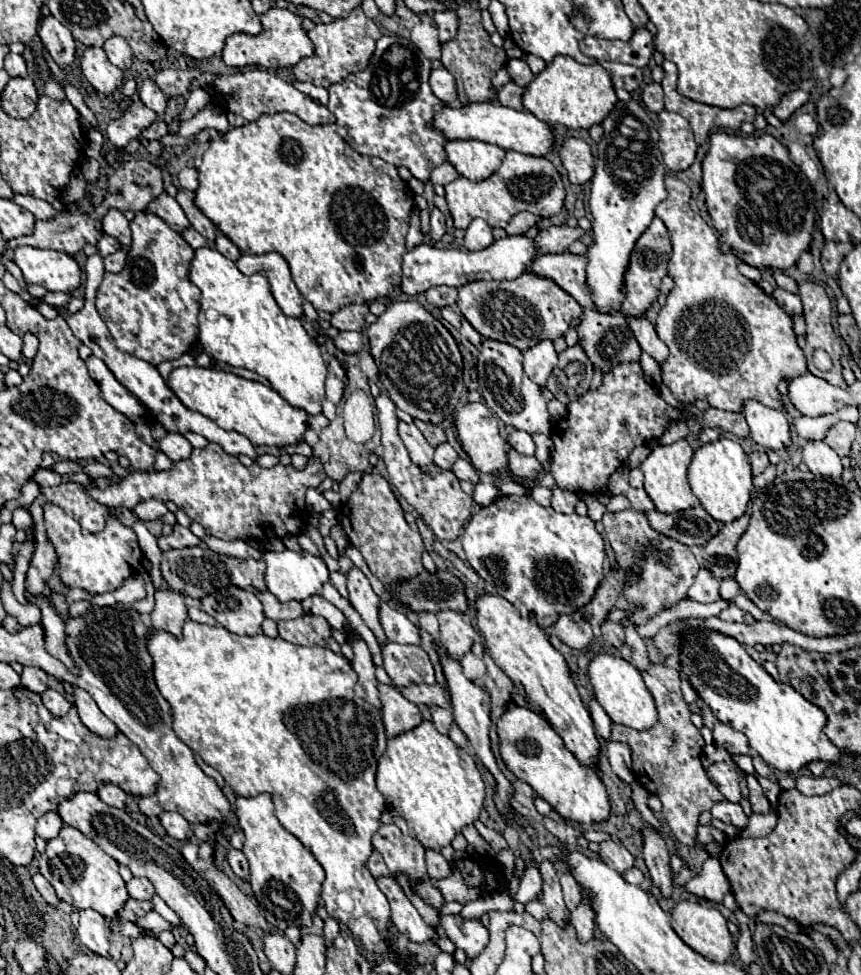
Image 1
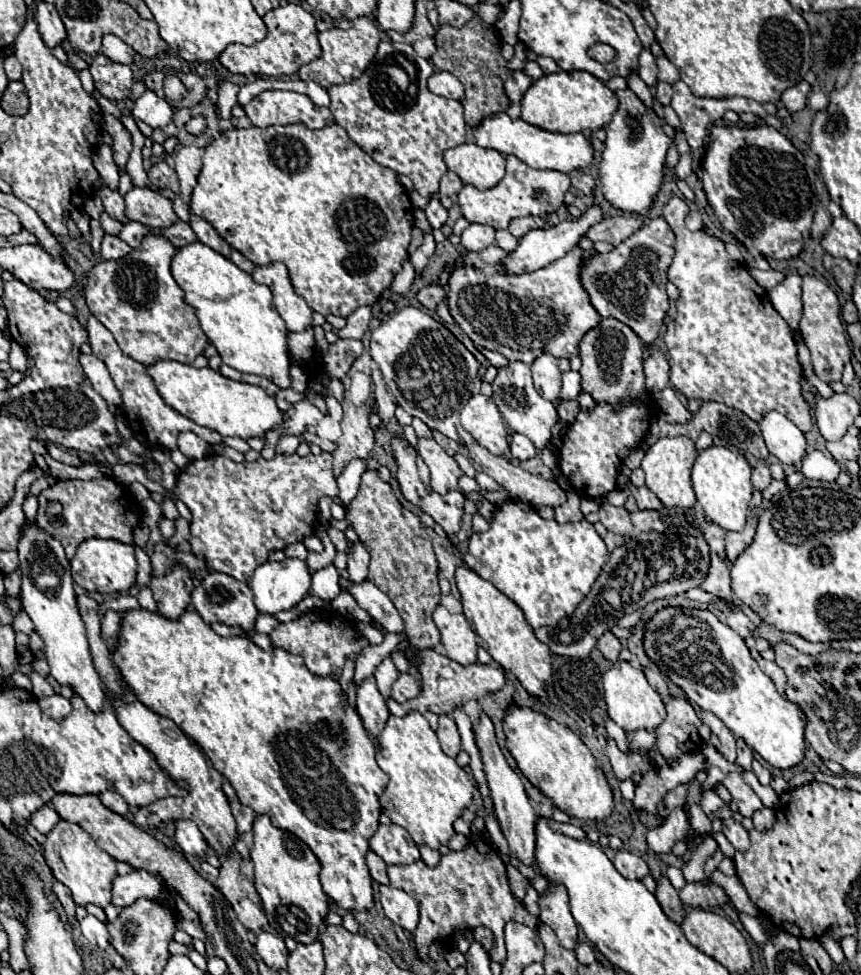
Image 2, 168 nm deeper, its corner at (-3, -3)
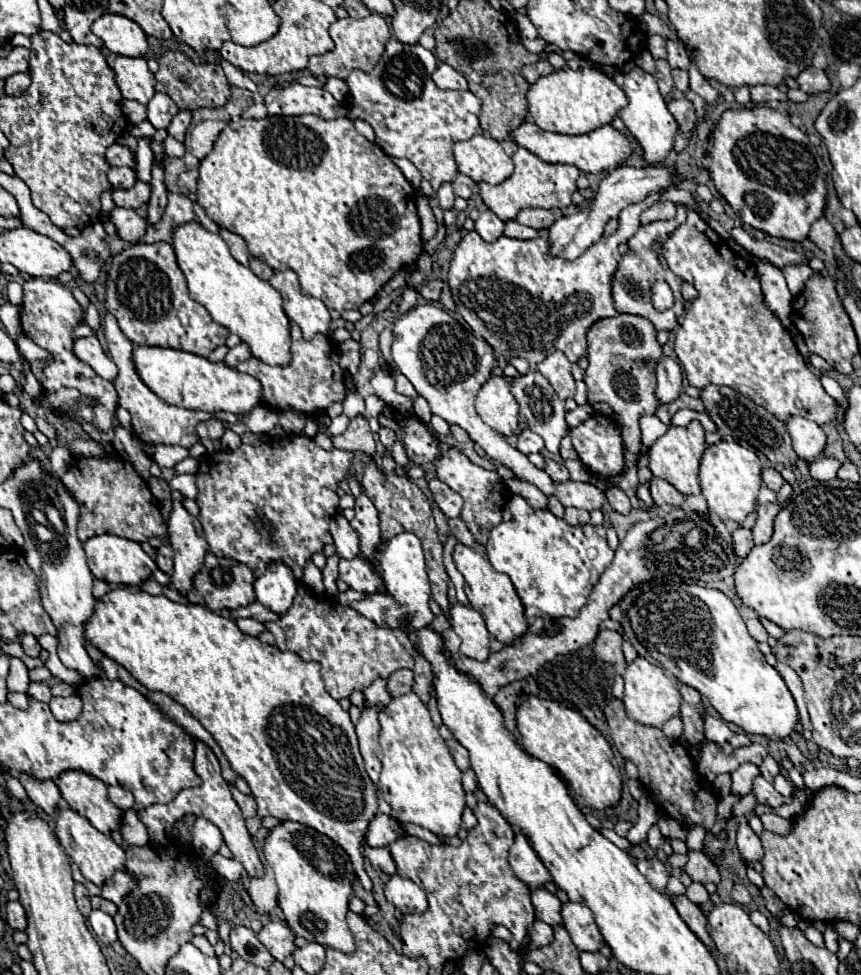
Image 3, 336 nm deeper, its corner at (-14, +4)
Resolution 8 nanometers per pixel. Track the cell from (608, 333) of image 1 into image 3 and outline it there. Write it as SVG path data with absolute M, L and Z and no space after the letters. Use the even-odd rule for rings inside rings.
M620 313L610 319L600 319L588 329L588 369L584 375L584 383L588 387L586 401L594 405L598 401L608 403L618 415L618 425L622 429L624 439L624 475L618 481L618 487L630 497L634 509L654 511L654 507L646 507L638 495L638 455L640 455L640 417L652 415L658 411L660 401L656 397L656 363L662 357L662 347L656 341L656 329L648 319L638 315Z

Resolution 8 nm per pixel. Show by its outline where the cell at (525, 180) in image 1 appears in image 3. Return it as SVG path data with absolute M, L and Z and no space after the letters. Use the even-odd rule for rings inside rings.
M524 147L512 155L514 173L500 185L480 183L480 197L486 207L496 213L502 221L510 221L518 215L520 209L526 207L542 207L542 209L564 209L572 205L572 193L576 191L576 179L580 177L580 169L574 165L550 165Z

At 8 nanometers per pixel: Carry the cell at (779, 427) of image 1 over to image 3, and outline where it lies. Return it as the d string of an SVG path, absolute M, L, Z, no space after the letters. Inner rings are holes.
M792 415L786 421L786 429L792 439L792 447L800 459L812 461L818 457L826 445L826 435L814 421L808 421L804 417Z

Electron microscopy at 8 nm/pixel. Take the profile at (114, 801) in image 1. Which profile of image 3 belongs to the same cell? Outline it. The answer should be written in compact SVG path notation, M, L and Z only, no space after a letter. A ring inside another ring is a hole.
M120 785L108 787L108 797L110 797L110 801L112 801L118 809L122 809L122 811L128 811L128 809L134 807L134 795L132 795L128 789L120 787Z

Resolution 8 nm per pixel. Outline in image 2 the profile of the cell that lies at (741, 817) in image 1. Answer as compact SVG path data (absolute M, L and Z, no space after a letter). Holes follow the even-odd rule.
M727 818L727 820L723 820L723 830L721 830L725 836L727 836L727 840L733 844L733 848L737 850L737 852L743 852L743 850L747 850L751 844L749 844L749 834L747 834L747 830L739 824L739 822L735 822L733 818Z

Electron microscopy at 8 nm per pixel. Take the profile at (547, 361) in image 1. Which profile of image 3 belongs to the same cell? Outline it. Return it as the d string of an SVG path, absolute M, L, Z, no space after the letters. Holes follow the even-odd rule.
M554 351L552 355L548 355L536 369L550 381L550 385L554 387L554 391L562 401L574 397L576 387L574 387L574 377L570 373L570 361L562 351Z

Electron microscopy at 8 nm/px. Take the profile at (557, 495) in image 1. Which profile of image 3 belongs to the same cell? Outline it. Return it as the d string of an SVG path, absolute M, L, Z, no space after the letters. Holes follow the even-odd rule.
M566 507L566 515L564 515L564 519L566 519L570 525L586 525L586 523L590 523L590 513L584 511L584 509Z

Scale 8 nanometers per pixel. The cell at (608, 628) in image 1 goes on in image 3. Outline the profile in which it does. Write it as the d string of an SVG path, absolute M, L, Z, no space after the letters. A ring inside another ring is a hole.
M608 629L600 631L594 641L594 651L596 651L596 657L602 661L626 665L624 653L622 653L622 635L618 631L608 631Z

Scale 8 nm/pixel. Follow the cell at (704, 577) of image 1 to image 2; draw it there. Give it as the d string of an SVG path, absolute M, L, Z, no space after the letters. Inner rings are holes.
M713 552L713 554L711 554L711 568L709 568L709 574L707 574L705 582L701 584L701 588L707 590L707 592L713 592L713 594L717 594L717 596L723 596L723 598L731 596L729 570L731 570L731 568L729 568L729 562L723 560L721 556L717 556L717 554Z

